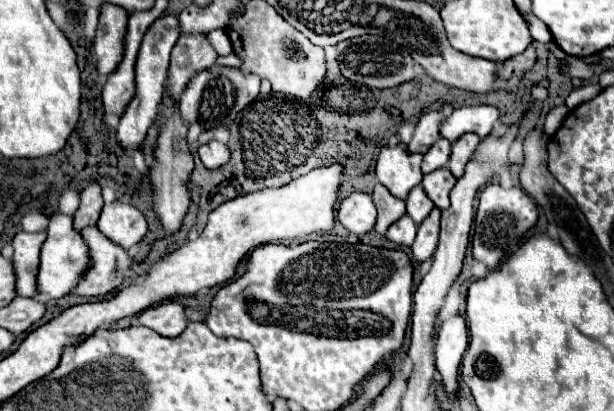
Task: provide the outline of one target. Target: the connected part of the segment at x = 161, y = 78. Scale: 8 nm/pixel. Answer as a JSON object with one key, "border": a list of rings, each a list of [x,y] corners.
{"border":[[[162,16],[150,26],[150,30],[146,32],[146,36],[142,40],[138,62],[136,62],[136,96],[128,104],[126,114],[120,118],[120,126],[116,132],[118,144],[124,150],[138,150],[142,146],[142,142],[146,140],[148,128],[156,122],[158,106],[162,102],[162,94],[164,94],[164,86],[166,86],[166,78],[168,78],[170,50],[176,44],[178,36],[180,36],[178,16]]]}

